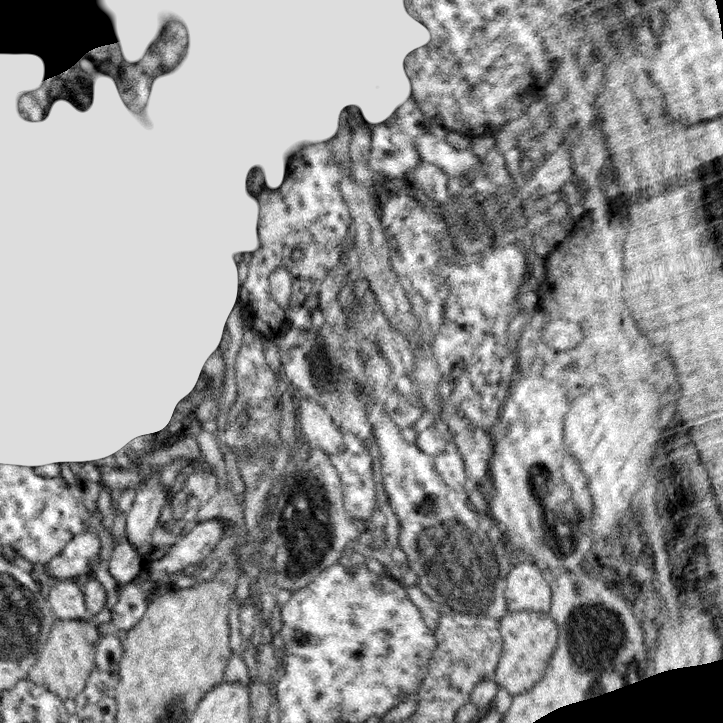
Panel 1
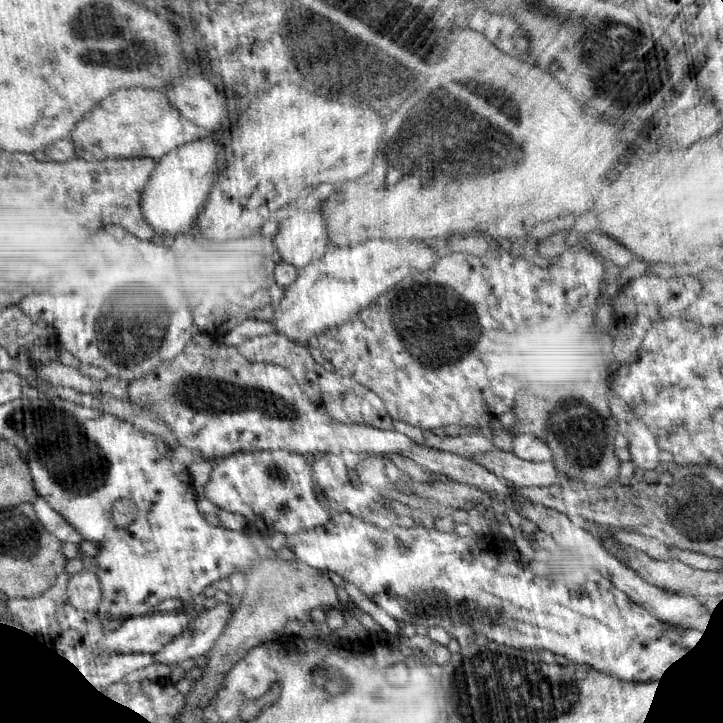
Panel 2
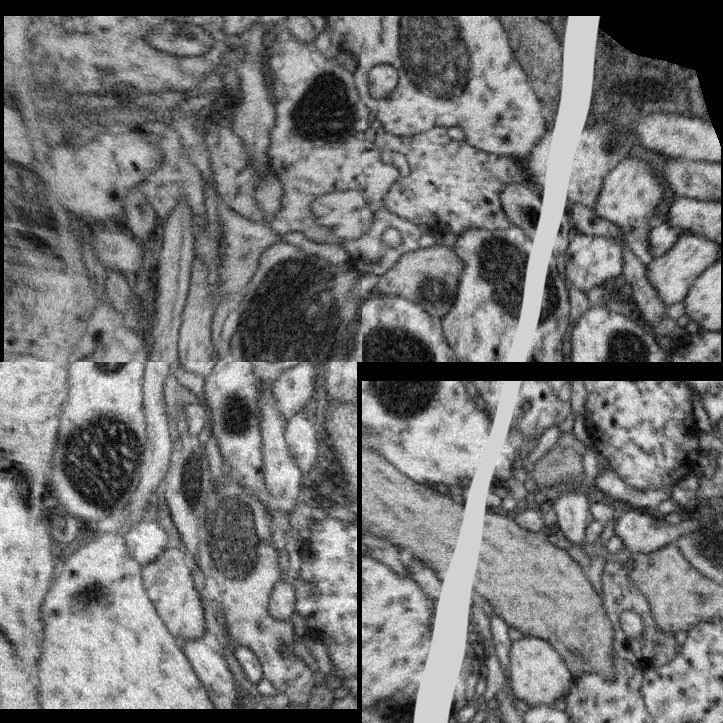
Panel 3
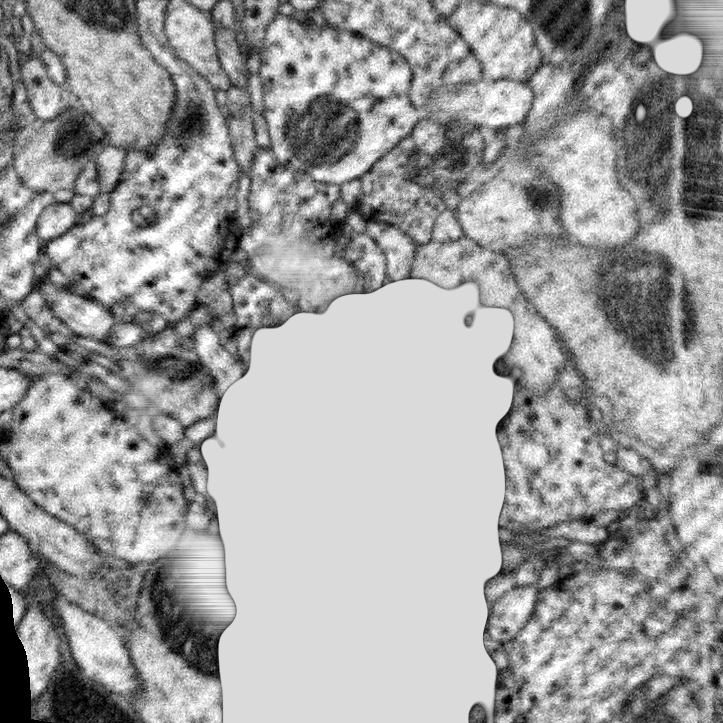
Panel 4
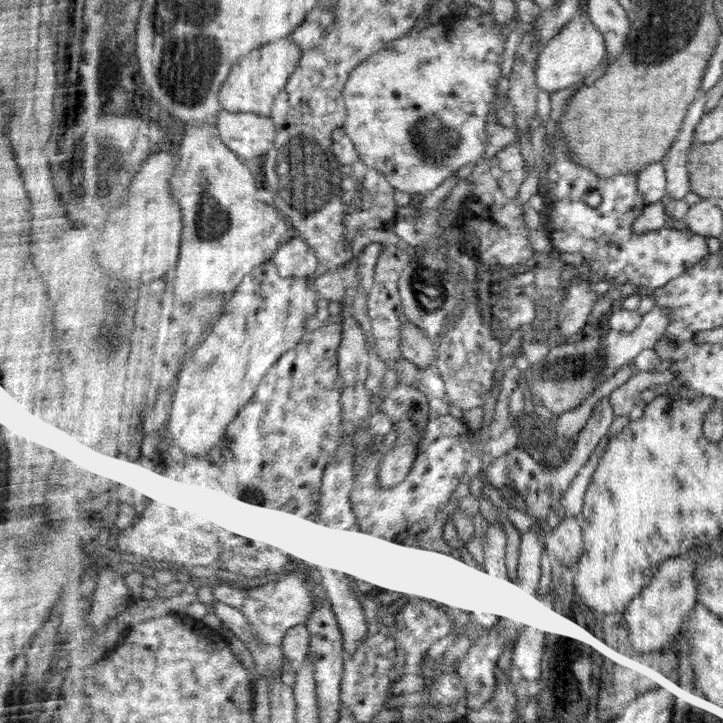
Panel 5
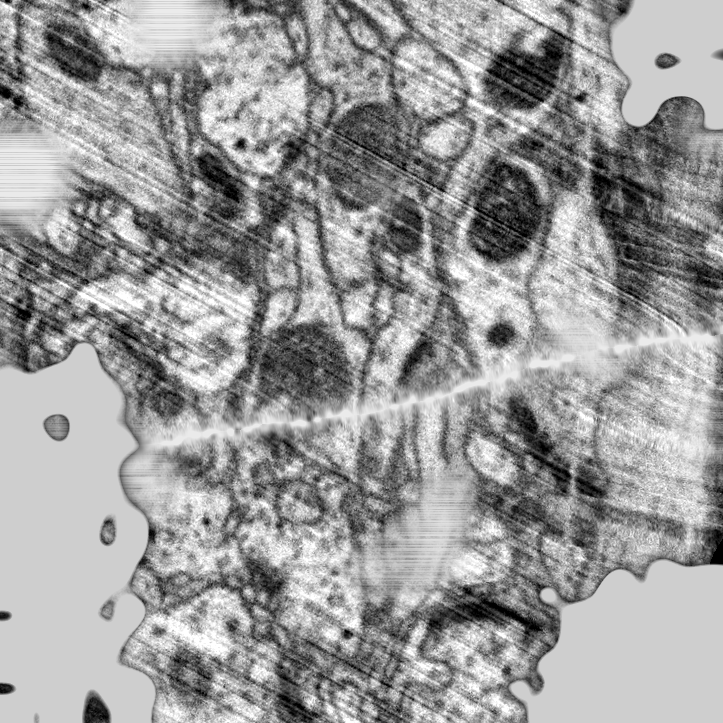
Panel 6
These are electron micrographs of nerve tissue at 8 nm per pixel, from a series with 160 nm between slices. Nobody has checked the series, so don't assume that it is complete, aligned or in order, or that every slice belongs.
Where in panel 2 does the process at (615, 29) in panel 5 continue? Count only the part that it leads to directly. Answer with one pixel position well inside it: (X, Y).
(83, 461)

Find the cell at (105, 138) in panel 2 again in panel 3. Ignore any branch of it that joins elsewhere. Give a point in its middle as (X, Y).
(170, 588)

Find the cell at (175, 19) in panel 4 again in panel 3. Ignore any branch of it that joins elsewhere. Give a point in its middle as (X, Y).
(537, 672)

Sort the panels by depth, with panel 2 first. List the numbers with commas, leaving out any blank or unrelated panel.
2, 4, 5, 1, 6, 3

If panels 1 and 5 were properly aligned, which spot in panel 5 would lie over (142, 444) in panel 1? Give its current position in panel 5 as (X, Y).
(576, 340)

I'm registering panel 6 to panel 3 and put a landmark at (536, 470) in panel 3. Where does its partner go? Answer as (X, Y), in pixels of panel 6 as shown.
(91, 258)

